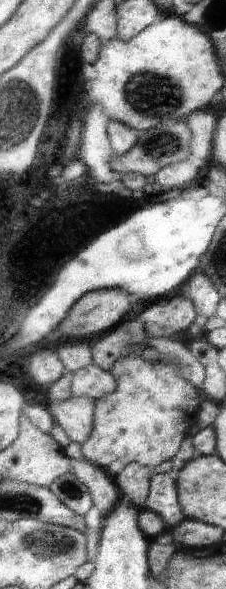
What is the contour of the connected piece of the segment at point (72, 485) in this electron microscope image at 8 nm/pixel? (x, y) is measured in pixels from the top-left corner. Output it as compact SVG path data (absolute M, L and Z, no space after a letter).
M73 472L57 479L48 490L51 490L62 504L83 518L95 504L91 502L88 486L75 477Z

